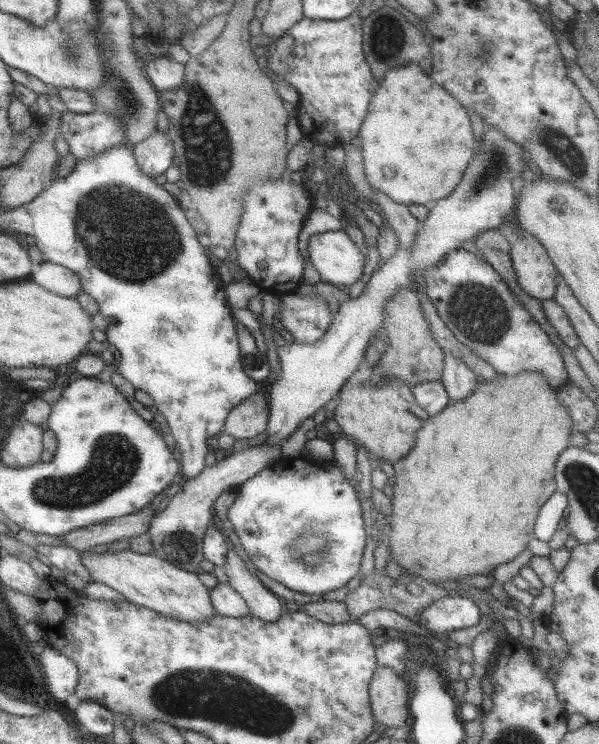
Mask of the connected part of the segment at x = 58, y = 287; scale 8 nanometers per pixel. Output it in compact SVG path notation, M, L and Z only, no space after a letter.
M51 261L36 267L30 278L52 293L67 298L76 297L83 291L83 283L79 274L66 266Z

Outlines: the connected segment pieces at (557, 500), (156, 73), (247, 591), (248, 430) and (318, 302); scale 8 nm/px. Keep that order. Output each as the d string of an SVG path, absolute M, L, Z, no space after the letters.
M557 490L553 491L549 498L540 505L540 509L534 524L534 537L547 543L563 518L563 512L568 508L568 500L565 494Z
M168 55L155 57L144 66L149 80L160 93L175 91L185 84L186 64L176 62Z
M237 550L229 552L228 563L224 566L228 583L248 602L252 614L273 623L281 620L283 616L283 602L277 594L273 594L261 580L255 576L243 558L239 558Z
M260 383L255 395L245 399L229 413L224 433L229 433L239 440L253 438L266 432L269 419L270 402L267 402L265 388Z
M297 292L281 297L278 322L294 337L296 343L315 344L329 330L334 316L323 298L304 297Z

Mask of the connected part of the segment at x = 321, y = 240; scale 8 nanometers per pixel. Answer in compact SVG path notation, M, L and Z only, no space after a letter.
M343 229L314 234L308 249L309 259L329 287L348 288L363 276L363 254Z

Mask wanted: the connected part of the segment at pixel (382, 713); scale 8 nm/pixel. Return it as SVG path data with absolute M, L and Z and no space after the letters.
M378 666L371 687L371 703L376 722L385 727L396 728L404 725L407 718L407 684L392 668Z

